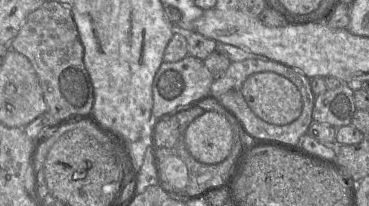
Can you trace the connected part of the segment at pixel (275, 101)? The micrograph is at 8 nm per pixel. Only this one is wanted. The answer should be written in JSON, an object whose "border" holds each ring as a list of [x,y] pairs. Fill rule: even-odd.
{"border":[[[275,72],[250,75],[241,93],[255,115],[269,124],[288,125],[301,115],[303,102],[298,88]]]}

